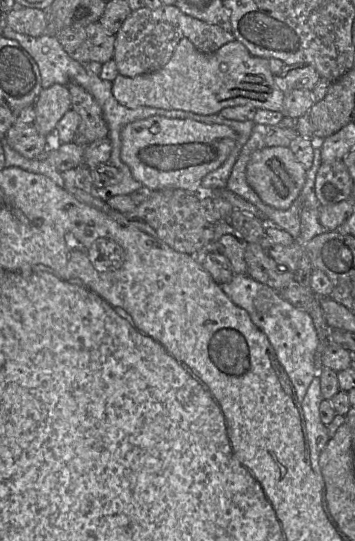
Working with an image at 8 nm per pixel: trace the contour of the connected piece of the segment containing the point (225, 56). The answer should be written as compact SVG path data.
M183 38L163 68L134 77L119 74L112 82L112 93L119 103L129 108L147 106L211 115L226 107L247 105L283 112L284 92L275 84L273 76L267 58L252 55L236 40L213 53L202 53L189 39Z

